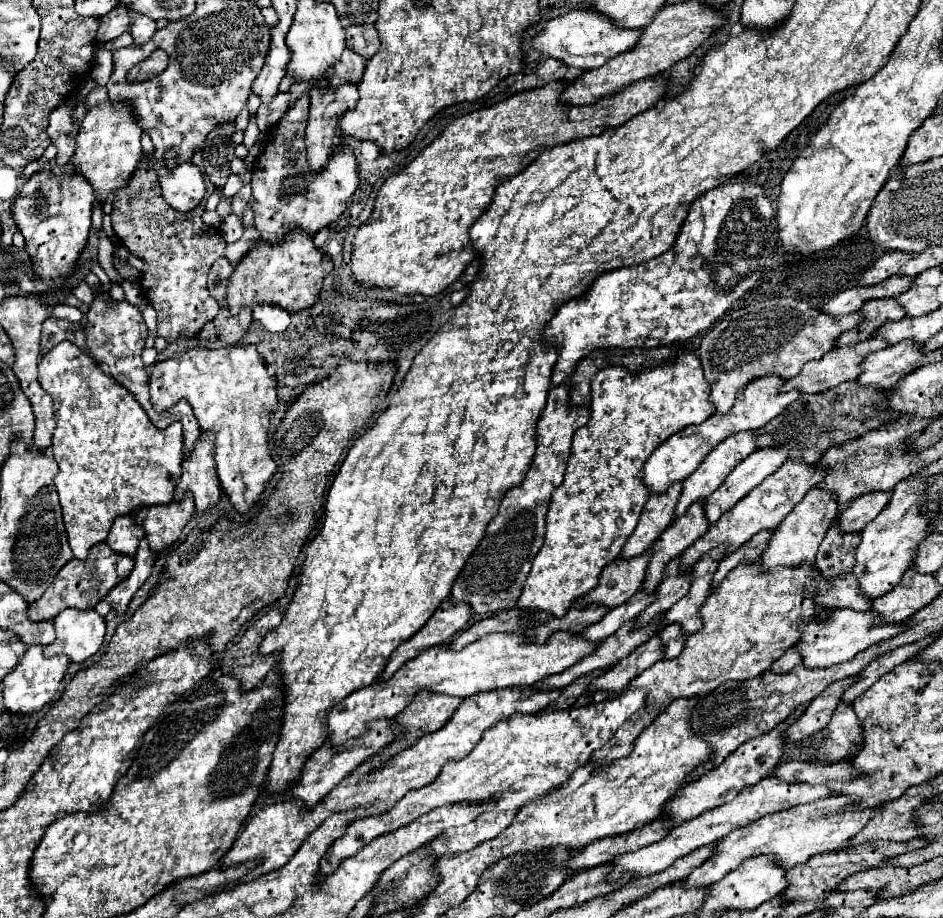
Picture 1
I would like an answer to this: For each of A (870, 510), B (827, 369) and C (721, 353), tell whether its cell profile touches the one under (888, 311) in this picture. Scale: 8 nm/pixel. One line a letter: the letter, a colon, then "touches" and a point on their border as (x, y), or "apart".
A: apart
B: touches (852, 343)
C: touches (850, 329)

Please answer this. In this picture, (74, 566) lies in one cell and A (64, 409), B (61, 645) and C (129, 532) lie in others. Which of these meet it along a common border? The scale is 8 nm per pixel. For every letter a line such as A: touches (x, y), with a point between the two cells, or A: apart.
A: touches (82, 558)
B: touches (74, 608)
C: touches (120, 553)

